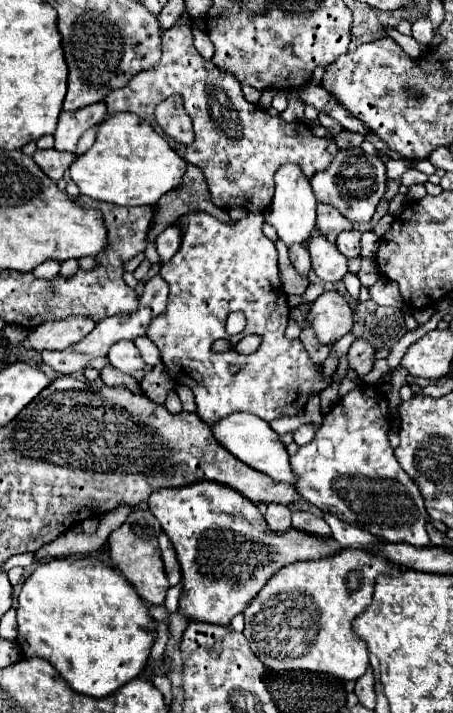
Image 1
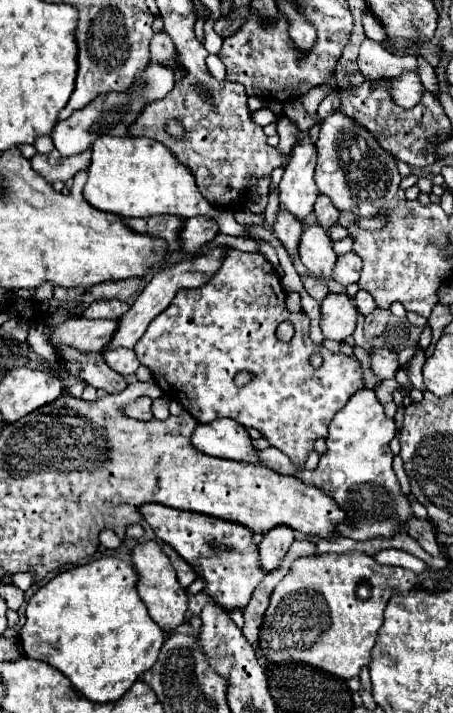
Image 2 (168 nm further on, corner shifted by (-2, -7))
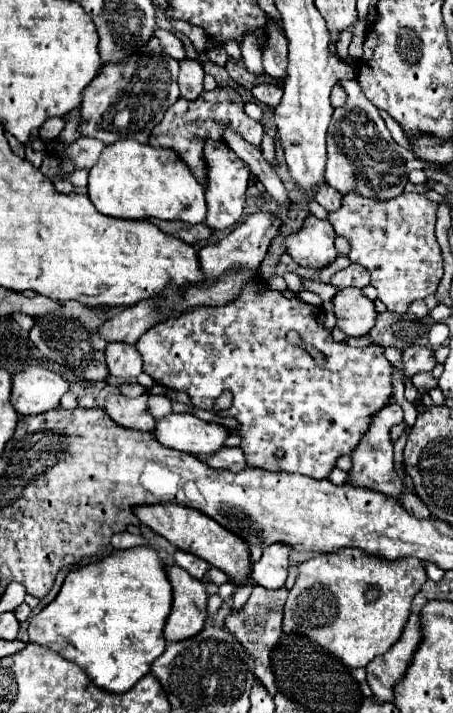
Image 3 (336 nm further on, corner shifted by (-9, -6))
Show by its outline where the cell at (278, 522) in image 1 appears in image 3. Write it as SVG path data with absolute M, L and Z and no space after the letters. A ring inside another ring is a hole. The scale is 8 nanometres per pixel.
M269 545L253 565L251 579L265 589L281 589L289 571L289 551L283 545Z

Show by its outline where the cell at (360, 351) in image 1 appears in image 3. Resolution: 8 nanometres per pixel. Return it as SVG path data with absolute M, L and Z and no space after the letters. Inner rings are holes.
M411 345L409 349L403 351L403 365L405 365L403 373L409 375L409 377L413 377L413 375L417 375L421 371L433 371L435 363L437 363L435 353L429 347Z

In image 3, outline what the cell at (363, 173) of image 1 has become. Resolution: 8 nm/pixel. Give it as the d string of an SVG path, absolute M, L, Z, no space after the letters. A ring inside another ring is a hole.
M343 79L339 81L341 87L347 93L347 101L343 105L345 117L339 117L337 121L331 121L329 125L329 133L327 133L327 167L325 167L325 181L335 187L339 193L349 193L349 191L357 191L363 193L365 197L377 197L377 199L393 199L397 195L403 193L405 185L407 185L407 175L411 169L427 169L431 165L425 165L423 159L415 157L411 151L403 149L401 145L397 145L389 133L389 129L385 127L383 117L379 115L379 109L365 97L365 93L361 91L361 85L355 79Z

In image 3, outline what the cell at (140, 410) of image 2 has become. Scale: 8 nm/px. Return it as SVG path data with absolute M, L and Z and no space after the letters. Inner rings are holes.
M147 393L137 399L129 399L125 395L109 395L103 409L121 427L151 431L155 425L155 419L149 411L145 411L145 399L147 399Z

